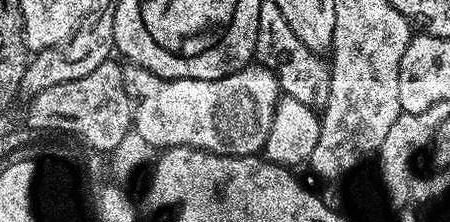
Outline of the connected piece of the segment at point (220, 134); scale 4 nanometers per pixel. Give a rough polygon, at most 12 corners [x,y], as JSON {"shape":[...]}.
{"shape":[[123,73],[133,128],[153,150],[264,149],[277,77]]}

